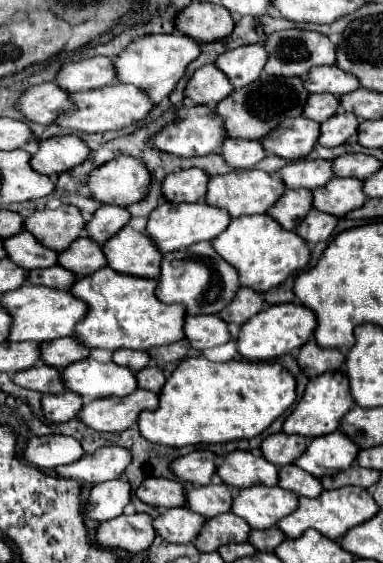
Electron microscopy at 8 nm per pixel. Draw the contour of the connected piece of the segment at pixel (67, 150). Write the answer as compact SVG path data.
M58 135L40 141L40 149L32 155L30 165L42 175L64 173L88 157L90 149L86 143L74 135Z

